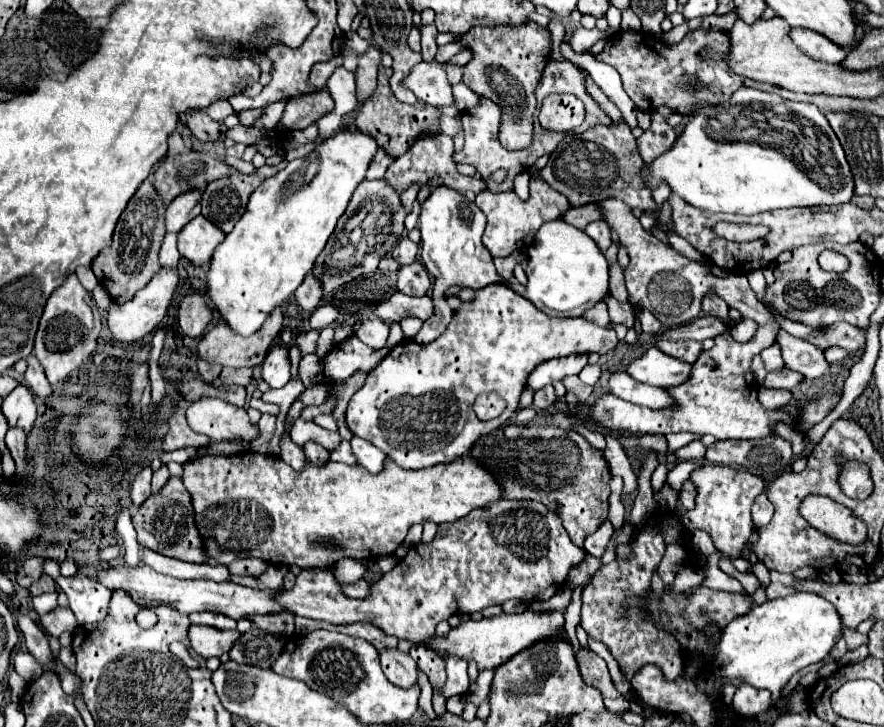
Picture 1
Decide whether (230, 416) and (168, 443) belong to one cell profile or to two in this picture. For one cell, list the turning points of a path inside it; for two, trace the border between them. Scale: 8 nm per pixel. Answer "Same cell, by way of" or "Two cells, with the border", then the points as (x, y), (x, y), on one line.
Two cells, with the border (186, 409), (186, 419), (188, 425), (190, 425), (190, 429), (192, 429), (192, 431), (195, 431), (196, 433), (207, 435), (211, 439), (211, 442)

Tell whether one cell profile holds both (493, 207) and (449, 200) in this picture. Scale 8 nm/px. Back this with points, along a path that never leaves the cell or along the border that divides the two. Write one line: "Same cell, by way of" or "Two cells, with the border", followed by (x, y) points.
Two cells, with the border (475, 201), (476, 205), (487, 217), (487, 225), (482, 237), (482, 243), (493, 258)

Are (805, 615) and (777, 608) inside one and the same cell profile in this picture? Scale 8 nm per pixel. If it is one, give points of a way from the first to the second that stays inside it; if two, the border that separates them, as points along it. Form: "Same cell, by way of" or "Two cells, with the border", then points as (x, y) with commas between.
Same cell, by way of (791, 614)

